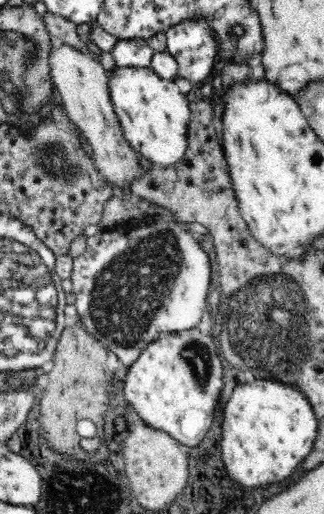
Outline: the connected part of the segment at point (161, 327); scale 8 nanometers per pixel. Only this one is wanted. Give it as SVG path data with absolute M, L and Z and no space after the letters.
M170 214L160 215L151 222L148 219L145 221L143 219L130 219L110 228L110 230L100 230L94 236L88 237L86 250L73 258L73 270L71 272L73 289L76 292L74 304L82 324L104 347L115 352L127 368L139 357L140 351L146 347L146 344L154 342L156 337L159 337L158 333L178 332L194 328L202 320L202 314L207 309L206 296L208 296L208 288L210 288L210 259L188 227L184 223L176 221Z

